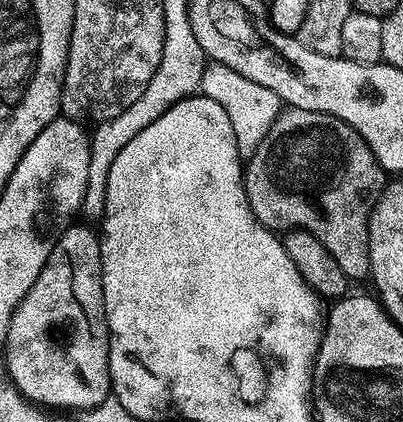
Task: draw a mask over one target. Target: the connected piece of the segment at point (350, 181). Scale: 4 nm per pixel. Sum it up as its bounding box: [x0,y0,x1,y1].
[244,109,386,280]

